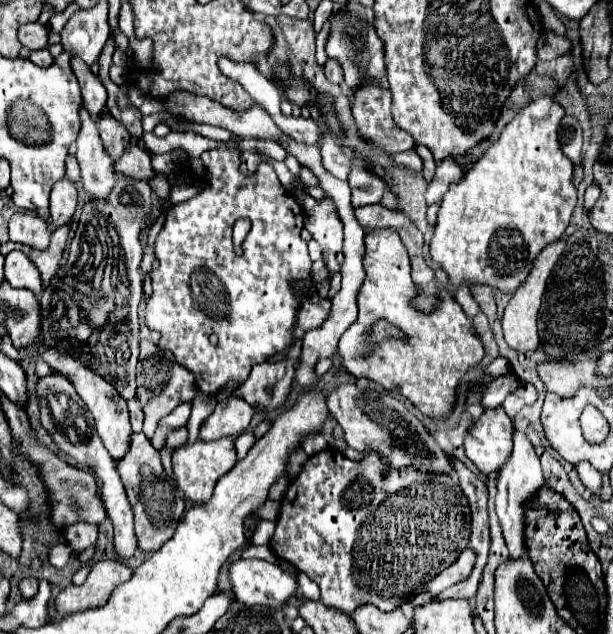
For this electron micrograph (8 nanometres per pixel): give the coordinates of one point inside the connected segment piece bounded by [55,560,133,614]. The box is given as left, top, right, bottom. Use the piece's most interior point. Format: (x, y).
(106, 574)

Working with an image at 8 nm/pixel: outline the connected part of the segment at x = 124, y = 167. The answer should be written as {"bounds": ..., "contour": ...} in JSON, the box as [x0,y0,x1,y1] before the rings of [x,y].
{"bounds":[113,142,155,180],"contour":[[[135,142],[127,146],[127,152],[113,164],[115,174],[123,174],[129,178],[139,178],[139,180],[149,180],[155,176],[155,170],[151,166],[151,156],[141,150]]]}

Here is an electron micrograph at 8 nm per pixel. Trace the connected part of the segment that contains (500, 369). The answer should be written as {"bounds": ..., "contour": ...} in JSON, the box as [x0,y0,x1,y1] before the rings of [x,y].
{"bounds":[485,356,509,378],"contour":[[[497,356],[487,368],[485,368],[485,376],[491,376],[491,378],[499,378],[499,376],[505,376],[509,374],[509,362],[503,358],[503,356]]]}

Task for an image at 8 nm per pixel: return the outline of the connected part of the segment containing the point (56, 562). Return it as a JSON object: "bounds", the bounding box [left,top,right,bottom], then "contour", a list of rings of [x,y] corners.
{"bounds":[49,546,71,568],"contour":[[[55,546],[55,548],[51,548],[51,552],[49,552],[49,562],[51,562],[55,568],[61,568],[61,566],[67,564],[69,556],[71,556],[71,550],[67,550],[65,546]]]}

